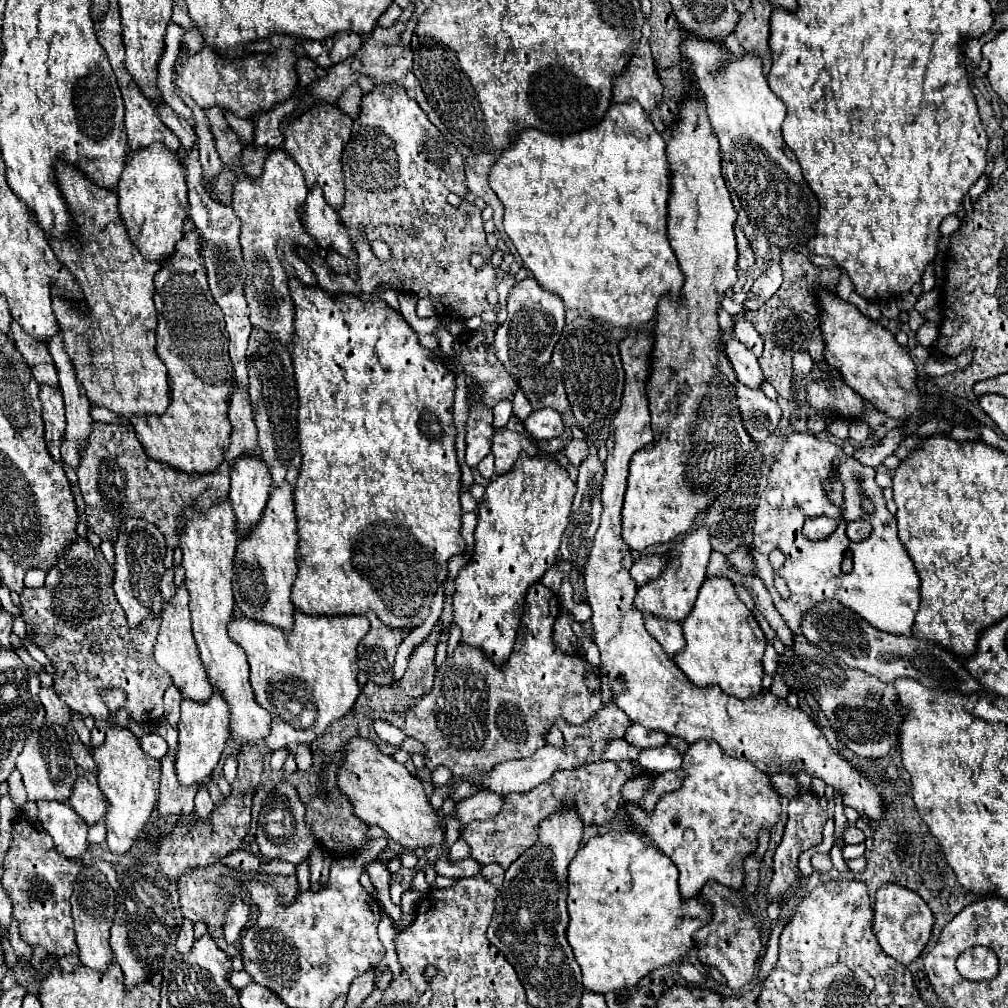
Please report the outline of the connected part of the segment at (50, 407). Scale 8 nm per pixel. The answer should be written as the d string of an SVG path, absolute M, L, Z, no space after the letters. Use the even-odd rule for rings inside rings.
M39 386L39 400L43 404L43 424L45 424L45 442L47 450L55 462L61 460L61 436L65 432L65 410L63 410L63 396L59 386Z

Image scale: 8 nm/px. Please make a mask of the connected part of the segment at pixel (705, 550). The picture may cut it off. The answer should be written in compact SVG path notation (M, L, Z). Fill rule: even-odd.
M701 526L695 532L691 532L689 536L683 538L681 544L677 544L671 552L669 552L669 562L667 568L659 574L659 578L643 584L635 596L635 606L643 612L643 614L655 614L659 618L667 618L667 620L677 620L681 622L693 608L699 588L705 580L705 572L707 572L707 564L709 564L709 556L712 553L712 546L709 544L709 528Z

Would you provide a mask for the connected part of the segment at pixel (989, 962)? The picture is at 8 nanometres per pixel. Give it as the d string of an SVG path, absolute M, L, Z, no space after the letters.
M979 946L979 950L969 948L969 950L965 950L957 958L957 970L959 970L959 974L963 978L993 978L999 972L999 968L997 968L997 956L993 954L993 950L989 950L985 946Z

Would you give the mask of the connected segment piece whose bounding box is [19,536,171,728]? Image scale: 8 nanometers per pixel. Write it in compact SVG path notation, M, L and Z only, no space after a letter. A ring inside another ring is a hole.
M77 536L71 548L67 548L65 554L57 558L57 562L47 570L45 584L39 588L23 588L23 592L19 594L23 618L27 624L27 634L31 634L31 640L51 660L55 668L53 688L73 712L81 714L83 718L91 716L97 722L107 720L111 712L107 710L105 704L101 704L101 692L105 688L121 688L127 694L127 702L125 708L117 710L117 724L121 728L127 728L129 722L151 724L163 716L163 692L171 684L171 676L165 670L161 670L157 662L153 662L153 642L157 638L159 618L155 614L149 614L139 626L131 628L123 608L115 598L111 580L113 580L113 568L107 564L101 550L91 546L87 538ZM95 646L99 646L99 654L93 652Z

